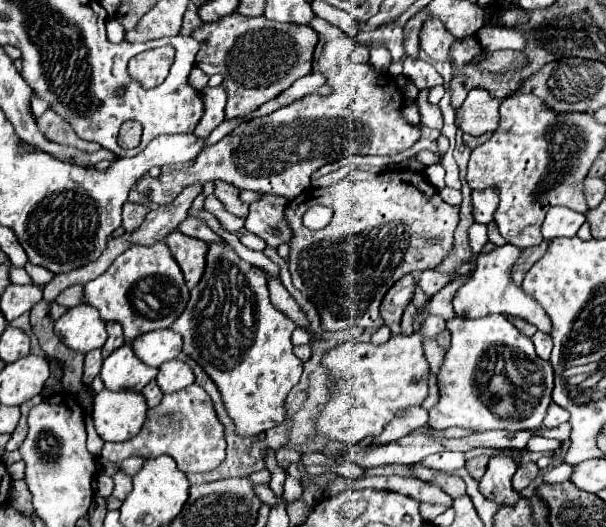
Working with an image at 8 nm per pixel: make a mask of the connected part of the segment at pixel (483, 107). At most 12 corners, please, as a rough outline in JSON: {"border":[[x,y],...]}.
{"border":[[471,89],[455,111],[469,135],[493,133],[499,103],[487,89]]}

